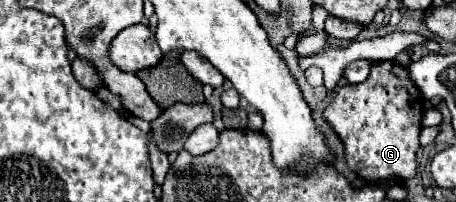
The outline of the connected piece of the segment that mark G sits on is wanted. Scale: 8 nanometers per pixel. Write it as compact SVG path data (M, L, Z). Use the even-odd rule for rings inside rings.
M395 60L375 62L365 82L341 86L323 116L343 140L349 168L365 182L379 184L415 176L423 100L409 80L407 68Z

